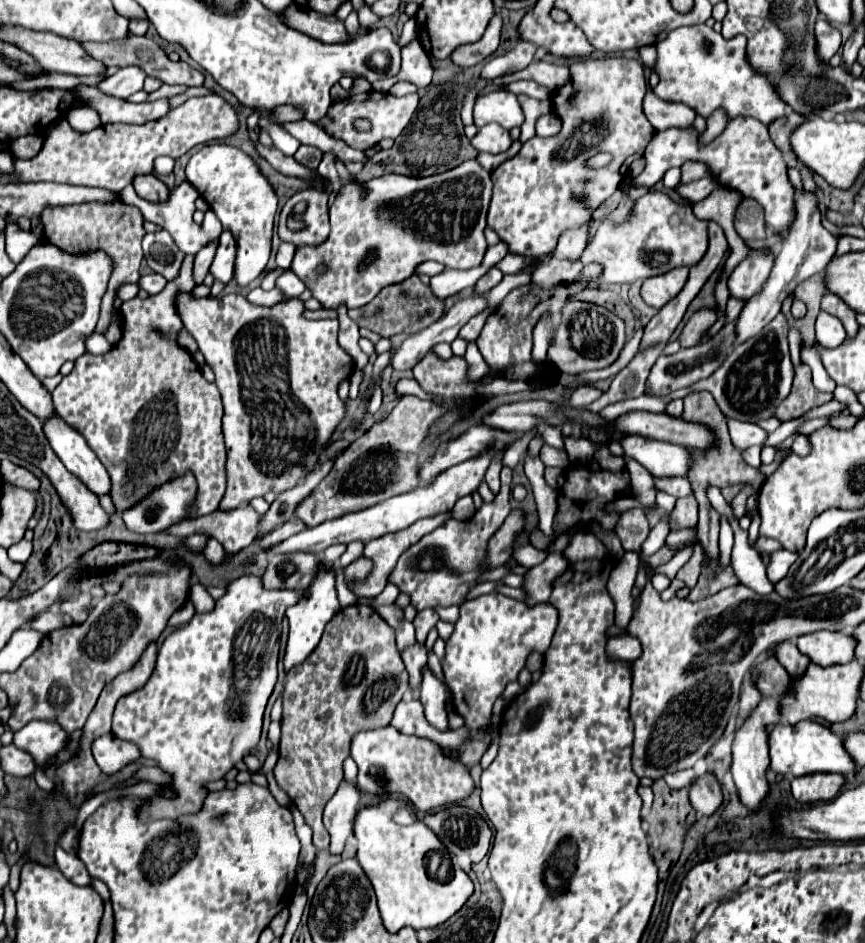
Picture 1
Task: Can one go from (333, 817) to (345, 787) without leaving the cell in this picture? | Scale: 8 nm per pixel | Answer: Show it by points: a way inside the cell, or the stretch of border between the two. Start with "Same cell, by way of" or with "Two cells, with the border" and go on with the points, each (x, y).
Same cell, by way of (337, 818)

